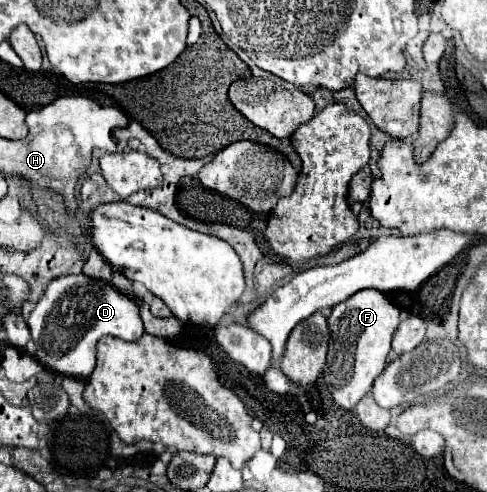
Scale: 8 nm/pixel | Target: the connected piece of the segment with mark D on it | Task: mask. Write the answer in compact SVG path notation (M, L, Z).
M85 274L51 280L27 320L31 338L37 346L37 360L63 376L85 380L95 368L95 344L101 336L109 334L131 342L143 334L139 306L141 304L135 296L117 292L111 284L93 280Z

